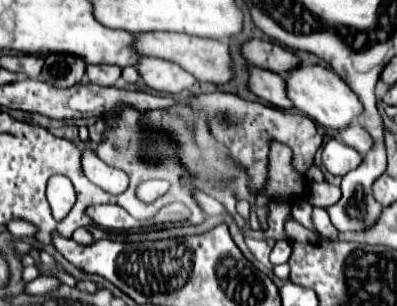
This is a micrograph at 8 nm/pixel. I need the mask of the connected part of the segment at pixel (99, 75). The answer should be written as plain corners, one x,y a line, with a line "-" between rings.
88,65
86,67
88,81
96,83
96,85
104,85
104,87
116,85
120,73
122,73
122,69
116,65

